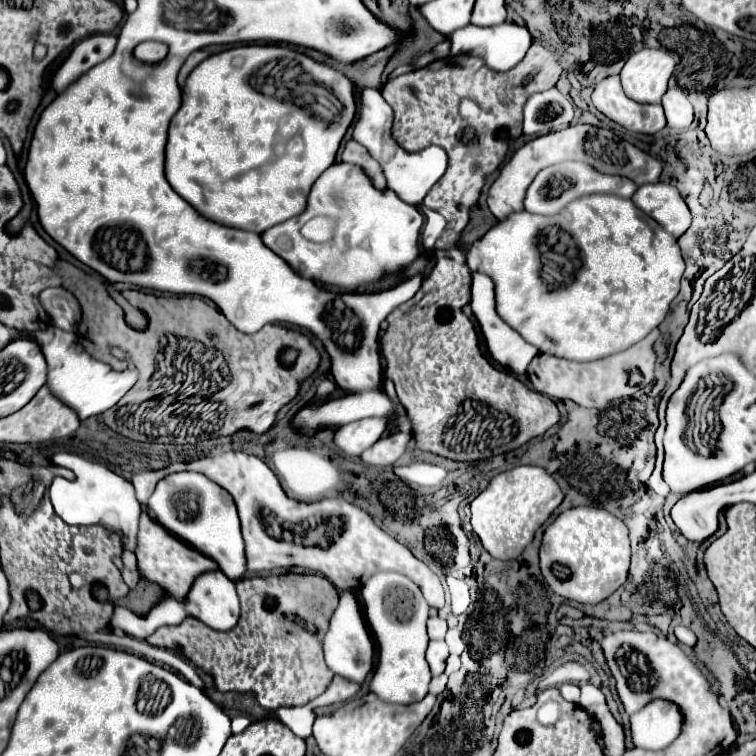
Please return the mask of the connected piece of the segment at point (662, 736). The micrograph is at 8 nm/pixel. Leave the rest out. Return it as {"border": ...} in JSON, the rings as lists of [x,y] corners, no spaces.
{"border":[[[652,700],[648,706],[630,716],[632,742],[644,750],[664,750],[682,732],[680,706],[668,700]]]}

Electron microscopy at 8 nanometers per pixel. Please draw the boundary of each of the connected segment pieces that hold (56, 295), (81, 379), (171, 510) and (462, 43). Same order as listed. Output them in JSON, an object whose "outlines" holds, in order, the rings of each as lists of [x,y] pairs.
{"outlines":[[[[46,288],[40,292],[40,304],[58,328],[68,332],[76,330],[78,320],[82,318],[82,310],[72,292],[66,288]]],[[[56,330],[54,338],[50,342],[42,344],[42,352],[48,362],[48,382],[46,382],[48,388],[52,390],[52,394],[56,398],[64,400],[66,406],[76,410],[80,420],[86,420],[90,416],[98,416],[98,414],[106,412],[108,408],[116,406],[118,400],[124,394],[128,394],[128,390],[138,380],[138,370],[134,366],[128,366],[122,372],[112,370],[106,362],[92,358],[82,348],[82,344],[78,342],[78,338],[74,334],[66,334],[62,330]]],[[[176,472],[158,482],[148,506],[156,512],[158,522],[174,536],[188,542],[208,558],[216,560],[220,570],[230,580],[240,580],[246,572],[244,542],[240,534],[240,520],[232,496],[216,482],[200,472]]],[[[498,24],[498,26],[492,26],[492,28],[478,28],[478,26],[464,26],[452,34],[448,34],[446,38],[450,40],[451,55],[457,56],[459,54],[472,54],[472,56],[480,56],[486,60],[486,66],[496,70],[496,72],[506,72],[510,68],[514,68],[522,58],[524,54],[528,52],[530,44],[532,44],[532,36],[528,38],[528,30],[524,26],[518,26],[518,24]]]]}

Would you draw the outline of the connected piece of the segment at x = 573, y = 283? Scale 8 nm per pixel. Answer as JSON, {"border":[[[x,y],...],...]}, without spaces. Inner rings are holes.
{"border":[[[592,194],[592,196],[582,196],[574,202],[570,202],[566,206],[564,212],[560,212],[558,216],[538,216],[538,214],[530,214],[530,212],[516,212],[516,214],[510,214],[504,222],[498,222],[496,226],[492,226],[482,242],[480,242],[480,258],[482,258],[482,264],[480,264],[480,270],[484,274],[488,274],[494,284],[496,284],[496,310],[500,314],[500,318],[510,324],[520,336],[524,336],[530,344],[534,344],[540,352],[546,352],[546,354],[552,354],[552,356],[558,356],[558,358],[568,358],[568,360],[576,360],[576,362],[590,362],[590,360],[598,360],[598,358],[606,358],[610,354],[616,354],[616,352],[622,352],[626,348],[630,348],[632,344],[636,344],[638,340],[642,340],[648,332],[652,332],[666,316],[668,308],[670,308],[670,302],[678,296],[680,292],[680,278],[684,274],[684,258],[680,254],[680,246],[676,242],[676,238],[672,234],[668,234],[662,226],[660,228],[654,228],[650,226],[640,210],[632,204],[632,200],[626,200],[626,198],[620,198],[620,196],[610,196],[610,194]],[[538,240],[540,240],[540,248],[542,248],[542,258],[544,258],[544,280],[550,284],[552,290],[548,290],[548,284],[540,277],[540,270],[542,269],[542,262],[540,257],[540,250],[538,250]]]}

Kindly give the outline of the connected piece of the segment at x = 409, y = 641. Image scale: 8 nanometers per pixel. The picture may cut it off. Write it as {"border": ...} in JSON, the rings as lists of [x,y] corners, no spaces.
{"border":[[[374,574],[360,590],[366,620],[380,648],[378,666],[370,682],[370,692],[388,704],[414,704],[428,694],[430,668],[424,658],[428,646],[426,620],[428,604],[420,588],[402,574]]]}

